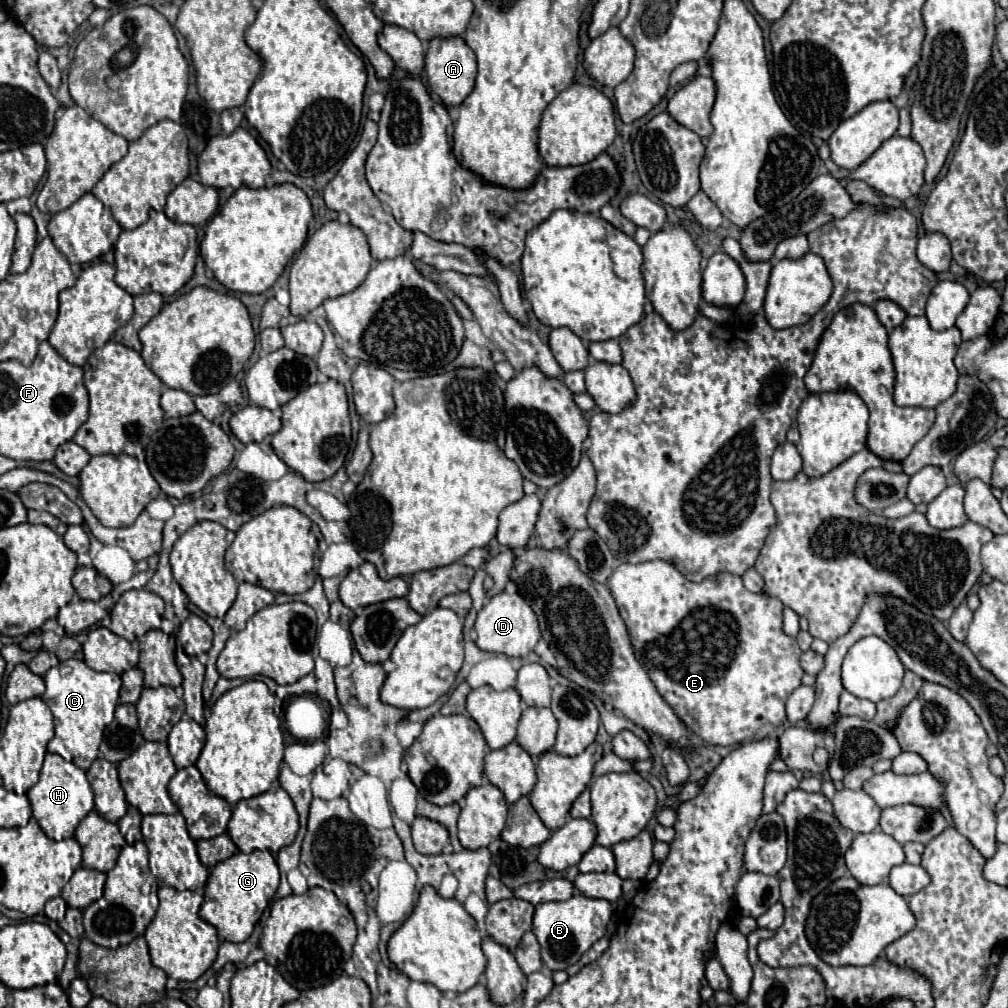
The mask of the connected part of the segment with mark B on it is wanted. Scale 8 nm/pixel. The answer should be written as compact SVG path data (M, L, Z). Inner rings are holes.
M575 893L571 899L561 903L543 903L535 907L533 915L533 933L541 945L543 963L551 969L567 969L569 965L577 963L579 957L605 935L605 927L613 913L613 905L603 899L591 899L581 893Z

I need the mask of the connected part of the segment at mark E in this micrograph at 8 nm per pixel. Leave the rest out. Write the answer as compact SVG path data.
M645 561L645 563L621 563L615 573L609 577L609 591L619 607L619 613L627 625L635 655L639 659L639 663L647 669L651 681L655 683L657 691L661 693L661 697L673 707L673 711L677 713L677 717L695 733L699 735L705 743L713 743L713 745L737 745L737 743L745 743L755 739L757 731L765 725L773 725L779 727L785 721L785 701L789 697L789 693L793 693L799 685L801 685L801 677L803 677L803 669L799 665L799 657L801 657L801 649L797 645L797 639L789 637L783 633L783 603L777 597L769 597L765 593L751 593L745 589L741 577L731 575L731 573L719 573L715 577L707 577L707 581L701 583L693 583L687 581L687 577L683 577L671 563L667 561Z

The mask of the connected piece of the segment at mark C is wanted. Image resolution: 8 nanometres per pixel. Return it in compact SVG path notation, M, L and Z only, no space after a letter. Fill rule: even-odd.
M69 659L51 667L43 679L47 689L41 699L53 711L55 735L61 737L65 747L71 751L73 763L81 769L89 769L89 765L97 759L103 729L113 721L113 713L119 703L121 677L117 673L97 673L89 669L85 661Z

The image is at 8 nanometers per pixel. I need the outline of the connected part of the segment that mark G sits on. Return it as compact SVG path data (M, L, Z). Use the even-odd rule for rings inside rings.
M237 851L233 857L213 867L207 879L205 901L199 909L199 917L211 923L221 939L243 943L253 933L255 923L267 909L277 887L279 887L279 871L275 857L269 851L253 851L249 855Z

